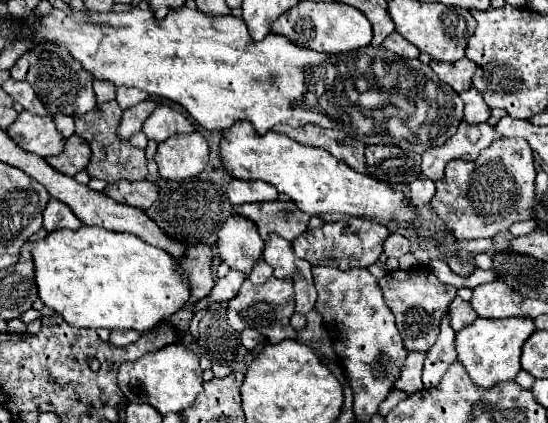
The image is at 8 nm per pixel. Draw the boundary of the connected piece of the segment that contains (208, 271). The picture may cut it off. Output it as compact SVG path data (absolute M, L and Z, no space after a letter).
M198 242L188 250L186 258L178 260L180 268L186 268L186 272L190 276L190 282L192 282L192 294L190 294L188 304L192 304L194 300L200 300L200 298L210 294L212 284L214 284L212 258L214 258L212 246L206 244L206 242Z

